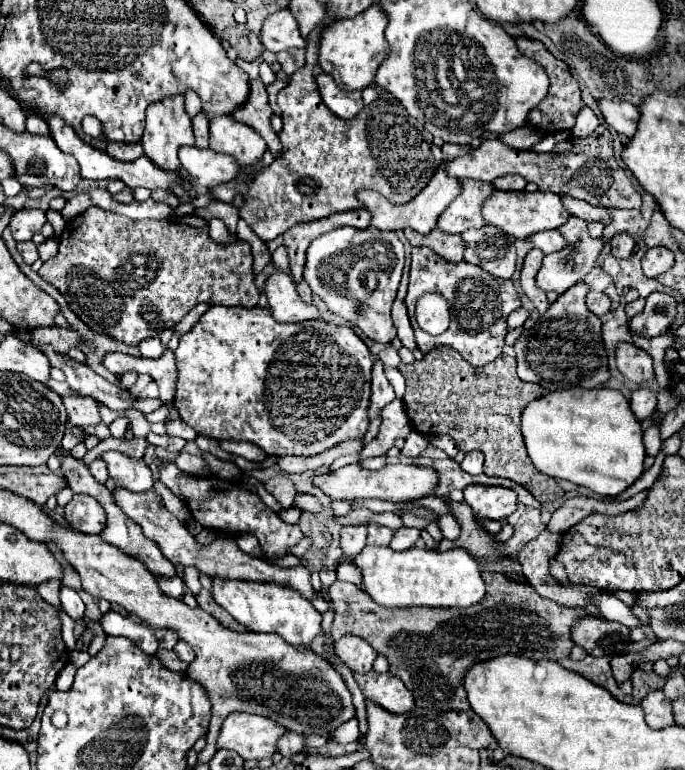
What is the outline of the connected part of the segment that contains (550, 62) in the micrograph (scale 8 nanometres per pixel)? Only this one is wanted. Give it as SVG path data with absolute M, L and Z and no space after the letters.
M517 37L515 41L517 41L519 51L521 51L525 57L537 61L537 63L545 69L545 73L549 75L549 81L551 81L547 97L529 113L527 123L535 125L543 135L557 133L557 131L563 131L563 129L571 129L571 127L575 125L575 115L577 115L577 111L583 107L583 101L581 101L579 85L577 85L577 81L571 77L567 63L563 63L563 61L557 59L557 57L553 57L553 55L543 47L541 41L533 41L533 39L529 39L529 37Z

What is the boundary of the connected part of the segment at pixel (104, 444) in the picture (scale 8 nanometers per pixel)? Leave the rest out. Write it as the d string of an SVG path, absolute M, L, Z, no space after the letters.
M109 437L101 440L97 447L87 451L83 458L84 463L89 466L95 459L100 458L102 453L110 450L119 451L125 455L142 459L148 442L145 438L133 438L128 440L126 438Z

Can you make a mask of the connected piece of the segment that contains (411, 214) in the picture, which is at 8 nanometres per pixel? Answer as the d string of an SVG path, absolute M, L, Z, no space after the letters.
M447 159L441 163L441 167L437 169L437 173L431 177L429 185L427 185L415 199L411 199L407 205L393 205L393 203L389 203L389 201L387 201L381 193L377 193L377 191L361 191L361 193L359 193L359 201L363 201L363 203L365 203L365 209L371 211L371 215L373 215L371 225L377 227L377 229L381 229L381 231L399 231L399 229L403 229L403 227L407 227L407 225L413 227L413 229L419 231L419 233L429 233L429 231L433 231L435 225L437 225L439 215L447 209L447 205L449 205L449 203L459 195L459 191L461 191L461 185L459 185L461 179L449 177L445 165L447 165Z

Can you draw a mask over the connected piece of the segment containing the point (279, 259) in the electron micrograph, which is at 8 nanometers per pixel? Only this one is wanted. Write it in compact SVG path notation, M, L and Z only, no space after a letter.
M281 245L275 253L273 253L273 265L277 271L289 273L289 259L287 259L287 249Z

